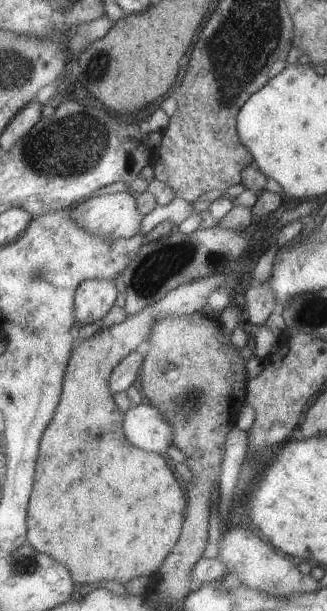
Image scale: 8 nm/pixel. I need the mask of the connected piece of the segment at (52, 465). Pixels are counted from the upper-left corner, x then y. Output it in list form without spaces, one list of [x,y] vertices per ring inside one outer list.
[[[248,254],[244,256],[244,261],[235,261],[231,267],[231,272],[228,275],[225,273],[215,273],[214,275],[182,284],[176,289],[170,290],[170,292],[168,292],[159,302],[149,305],[147,308],[140,310],[137,314],[128,315],[123,322],[120,322],[120,324],[114,324],[110,327],[99,329],[89,338],[84,338],[82,341],[76,340],[76,342],[74,342],[74,346],[72,346],[71,354],[65,369],[58,405],[56,406],[52,419],[46,426],[39,443],[38,457],[35,461],[34,488],[32,488],[32,494],[29,495],[26,516],[27,544],[33,550],[38,550],[38,553],[44,552],[44,554],[50,556],[50,559],[62,564],[68,572],[70,572],[74,583],[86,584],[94,587],[96,583],[102,581],[116,581],[121,585],[124,585],[131,579],[140,575],[149,576],[150,574],[157,572],[162,560],[168,555],[168,552],[170,552],[170,550],[174,547],[174,544],[178,541],[187,506],[187,501],[184,500],[185,495],[182,494],[180,484],[176,482],[174,474],[170,472],[170,468],[168,468],[168,464],[162,455],[150,454],[150,452],[138,450],[136,446],[132,446],[132,444],[130,444],[130,442],[128,442],[125,438],[123,432],[123,414],[119,412],[119,409],[116,408],[115,403],[113,402],[112,394],[107,388],[107,381],[110,377],[111,371],[114,369],[114,366],[116,366],[120,360],[123,360],[131,351],[137,350],[146,344],[150,328],[157,317],[163,315],[183,316],[196,313],[200,311],[201,307],[207,302],[207,295],[217,287],[224,287],[231,295],[233,295],[234,288],[238,286],[238,282],[240,282],[242,274],[248,270],[245,266],[247,256]]]

